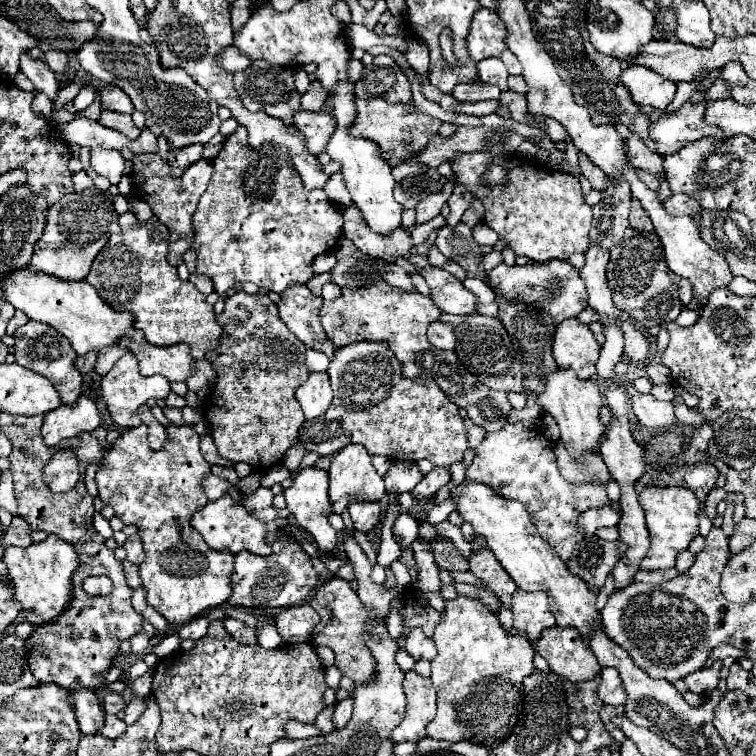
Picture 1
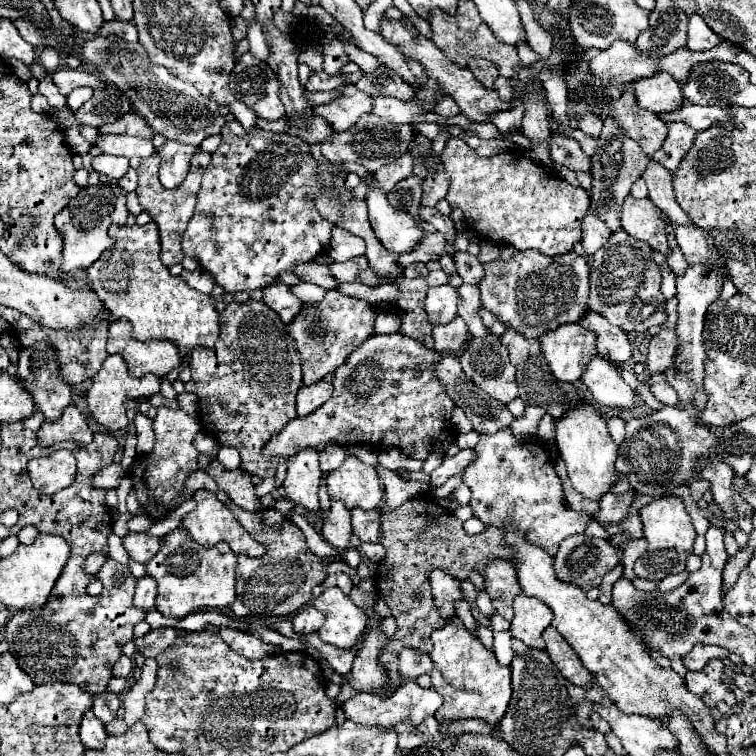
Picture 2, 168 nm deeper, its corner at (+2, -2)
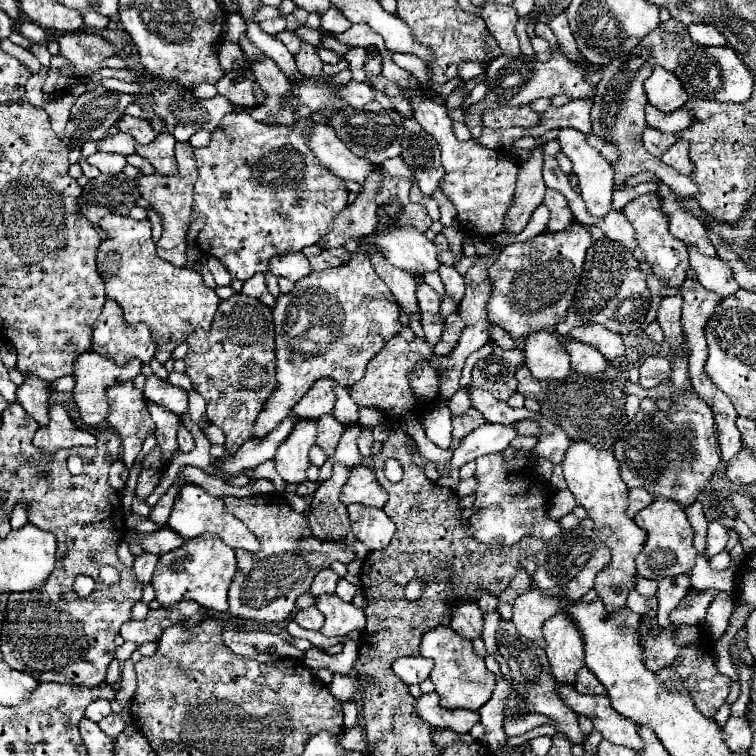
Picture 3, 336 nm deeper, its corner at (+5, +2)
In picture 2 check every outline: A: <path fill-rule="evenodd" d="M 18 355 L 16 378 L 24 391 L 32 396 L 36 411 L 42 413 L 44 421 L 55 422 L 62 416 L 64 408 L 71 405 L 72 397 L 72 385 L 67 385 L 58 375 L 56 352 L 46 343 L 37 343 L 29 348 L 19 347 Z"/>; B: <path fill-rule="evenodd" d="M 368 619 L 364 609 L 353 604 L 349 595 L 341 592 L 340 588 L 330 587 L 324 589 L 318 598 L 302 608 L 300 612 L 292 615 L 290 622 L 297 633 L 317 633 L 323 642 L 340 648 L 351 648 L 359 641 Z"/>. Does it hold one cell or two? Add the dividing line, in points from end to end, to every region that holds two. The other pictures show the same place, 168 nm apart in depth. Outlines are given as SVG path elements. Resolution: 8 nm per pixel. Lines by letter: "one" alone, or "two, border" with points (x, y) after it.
A: one
B: two, border (311, 603), (325, 619), (320, 628), (315, 632)

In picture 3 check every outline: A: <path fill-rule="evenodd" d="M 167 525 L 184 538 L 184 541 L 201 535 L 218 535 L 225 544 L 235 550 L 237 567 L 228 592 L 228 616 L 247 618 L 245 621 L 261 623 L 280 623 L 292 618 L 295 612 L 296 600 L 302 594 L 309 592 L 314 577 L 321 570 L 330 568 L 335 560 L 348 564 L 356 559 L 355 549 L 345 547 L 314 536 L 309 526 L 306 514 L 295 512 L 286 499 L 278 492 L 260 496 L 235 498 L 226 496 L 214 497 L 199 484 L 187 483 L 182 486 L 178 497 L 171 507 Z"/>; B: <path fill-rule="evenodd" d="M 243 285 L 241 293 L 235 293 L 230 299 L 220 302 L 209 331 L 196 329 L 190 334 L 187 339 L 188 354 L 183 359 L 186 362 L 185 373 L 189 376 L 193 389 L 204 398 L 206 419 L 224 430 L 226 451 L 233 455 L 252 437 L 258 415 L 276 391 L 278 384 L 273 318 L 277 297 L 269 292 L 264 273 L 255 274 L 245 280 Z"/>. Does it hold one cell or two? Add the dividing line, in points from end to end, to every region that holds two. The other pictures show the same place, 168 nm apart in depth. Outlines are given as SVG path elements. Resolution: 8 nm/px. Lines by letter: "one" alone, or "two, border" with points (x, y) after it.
A: two, border (223, 498), (223, 505), (253, 533), (260, 545), (255, 552), (240, 549), (235, 551)
B: two, border (241, 293), (259, 299), (272, 309)

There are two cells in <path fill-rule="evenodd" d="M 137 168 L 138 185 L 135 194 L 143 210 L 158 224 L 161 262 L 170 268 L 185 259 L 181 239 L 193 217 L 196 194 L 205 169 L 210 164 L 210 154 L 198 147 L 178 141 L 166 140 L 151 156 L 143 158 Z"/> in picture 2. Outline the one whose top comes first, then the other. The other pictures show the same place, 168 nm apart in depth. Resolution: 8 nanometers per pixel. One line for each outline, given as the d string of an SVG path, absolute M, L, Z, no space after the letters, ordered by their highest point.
M166 140L155 150L161 160L158 175L164 188L172 189L181 186L188 174L190 160L197 149L198 147L190 146L190 144Z
M201 149L194 152L193 158L190 160L190 168L185 180L181 186L177 188L164 188L159 181L159 165L161 163L159 155L153 153L147 158L143 158L137 168L138 185L135 194L139 198L140 205L143 210L148 212L152 221L158 224L160 237L160 258L161 262L170 268L171 266L181 263L185 259L185 254L182 250L181 239L189 224L189 220L193 217L194 208L196 206L196 194L198 187L201 185L201 179L204 176L205 169L210 164L210 154Z

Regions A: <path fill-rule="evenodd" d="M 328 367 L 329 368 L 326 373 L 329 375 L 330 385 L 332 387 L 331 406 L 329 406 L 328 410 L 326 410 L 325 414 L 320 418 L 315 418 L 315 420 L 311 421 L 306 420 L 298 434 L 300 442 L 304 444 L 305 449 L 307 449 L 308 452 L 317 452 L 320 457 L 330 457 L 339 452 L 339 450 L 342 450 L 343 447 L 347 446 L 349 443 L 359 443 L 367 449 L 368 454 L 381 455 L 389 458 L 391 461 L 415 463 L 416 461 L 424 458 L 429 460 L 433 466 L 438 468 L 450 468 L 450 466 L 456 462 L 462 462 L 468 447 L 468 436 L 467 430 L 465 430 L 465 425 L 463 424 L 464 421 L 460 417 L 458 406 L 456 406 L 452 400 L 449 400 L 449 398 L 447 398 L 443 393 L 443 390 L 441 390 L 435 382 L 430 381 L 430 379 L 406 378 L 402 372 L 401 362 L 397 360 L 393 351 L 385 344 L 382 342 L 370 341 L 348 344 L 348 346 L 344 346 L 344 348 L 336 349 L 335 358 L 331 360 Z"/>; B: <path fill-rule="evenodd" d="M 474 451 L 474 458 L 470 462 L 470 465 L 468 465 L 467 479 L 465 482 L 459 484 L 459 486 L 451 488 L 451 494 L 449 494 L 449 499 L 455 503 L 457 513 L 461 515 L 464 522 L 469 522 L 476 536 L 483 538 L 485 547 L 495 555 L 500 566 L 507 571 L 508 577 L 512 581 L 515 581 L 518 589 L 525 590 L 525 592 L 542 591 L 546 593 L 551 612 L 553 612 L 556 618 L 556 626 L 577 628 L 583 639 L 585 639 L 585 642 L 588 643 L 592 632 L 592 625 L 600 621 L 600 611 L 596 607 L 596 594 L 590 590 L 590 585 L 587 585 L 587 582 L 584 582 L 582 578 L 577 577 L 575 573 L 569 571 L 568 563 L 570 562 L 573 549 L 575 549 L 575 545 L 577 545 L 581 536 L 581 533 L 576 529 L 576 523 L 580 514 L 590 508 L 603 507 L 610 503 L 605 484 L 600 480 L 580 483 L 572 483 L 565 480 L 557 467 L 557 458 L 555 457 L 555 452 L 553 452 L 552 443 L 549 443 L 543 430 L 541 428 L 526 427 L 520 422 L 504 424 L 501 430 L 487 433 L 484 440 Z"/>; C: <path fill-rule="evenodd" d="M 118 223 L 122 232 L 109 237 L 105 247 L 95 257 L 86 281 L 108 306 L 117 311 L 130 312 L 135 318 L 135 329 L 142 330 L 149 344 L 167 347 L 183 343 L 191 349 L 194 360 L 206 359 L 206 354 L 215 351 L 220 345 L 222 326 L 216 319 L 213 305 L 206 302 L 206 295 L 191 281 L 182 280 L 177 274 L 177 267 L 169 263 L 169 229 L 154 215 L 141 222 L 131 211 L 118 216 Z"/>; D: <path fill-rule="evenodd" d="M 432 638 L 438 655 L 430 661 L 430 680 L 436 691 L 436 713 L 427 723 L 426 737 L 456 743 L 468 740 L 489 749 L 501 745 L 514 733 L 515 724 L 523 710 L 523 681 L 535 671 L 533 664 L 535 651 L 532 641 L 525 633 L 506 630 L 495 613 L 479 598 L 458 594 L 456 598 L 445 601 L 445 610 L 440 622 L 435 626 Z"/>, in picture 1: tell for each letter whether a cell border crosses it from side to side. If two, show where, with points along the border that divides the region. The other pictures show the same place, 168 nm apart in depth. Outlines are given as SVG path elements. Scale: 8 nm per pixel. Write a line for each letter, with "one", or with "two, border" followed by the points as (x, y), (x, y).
A: one
B: two, border (467, 479), (482, 481), (499, 494), (519, 501), (540, 537), (567, 565)
C: one
D: one

